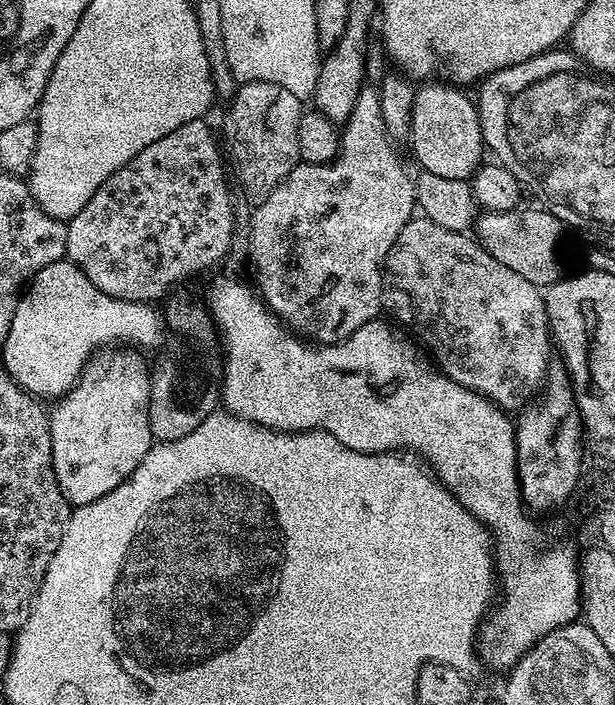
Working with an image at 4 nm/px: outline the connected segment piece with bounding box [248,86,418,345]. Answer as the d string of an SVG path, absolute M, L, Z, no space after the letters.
M365 86L358 94L358 102L354 102L350 118L343 121L336 157L328 164L298 162L274 194L251 209L248 256L256 271L255 287L270 311L309 342L337 344L381 315L384 259L398 234L402 234L402 226L413 219L418 208L413 177L408 177L394 149L383 124L380 93L375 87Z

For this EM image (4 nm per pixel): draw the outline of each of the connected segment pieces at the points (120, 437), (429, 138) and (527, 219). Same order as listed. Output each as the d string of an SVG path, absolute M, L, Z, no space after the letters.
M112 346L89 360L75 388L55 401L48 421L54 454L54 474L69 505L98 502L114 486L134 474L153 446L148 403L152 393L150 367L139 351Z
M424 82L415 89L416 104L413 106L413 122L410 126L408 140L412 152L423 171L438 174L441 178L471 181L486 156L486 145L482 126L480 125L479 107L467 96L467 91L447 82Z
M517 208L508 212L484 212L477 217L474 232L477 241L504 266L521 274L528 282L539 288L547 288L561 279L564 270L560 262L560 244L564 225L547 209L524 210Z

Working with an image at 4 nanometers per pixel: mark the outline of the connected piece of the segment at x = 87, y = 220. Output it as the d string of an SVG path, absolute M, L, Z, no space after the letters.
M207 119L191 120L186 122L186 126L178 126L178 130L170 130L170 134L166 134L166 138L158 138L158 142L150 142L150 146L146 146L146 150L142 150L142 154L138 154L133 160L126 162L126 166L122 166L114 174L110 174L110 178L106 178L106 182L102 182L102 186L98 186L94 198L90 198L90 202L86 202L86 206L82 206L82 210L78 210L78 214L74 214L72 219L67 221L67 259L71 260L73 264L77 264L82 270L82 274L86 274L86 278L90 278L90 282L94 282L94 286L98 286L98 290L102 290L102 294L115 300L133 300L136 304L157 302L156 300L160 299L163 301L177 287L175 284L179 280L184 280L187 276L202 271L203 268L214 267L231 250L232 192L228 189L228 176L224 173L226 160L222 155L217 133L216 136L212 133L212 128L208 123Z

